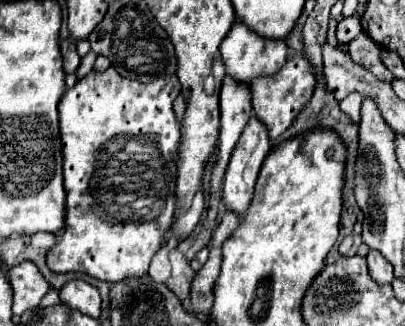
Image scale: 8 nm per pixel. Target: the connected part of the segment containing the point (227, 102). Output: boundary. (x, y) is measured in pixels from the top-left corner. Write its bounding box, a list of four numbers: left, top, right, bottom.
[207,76,251,220]

